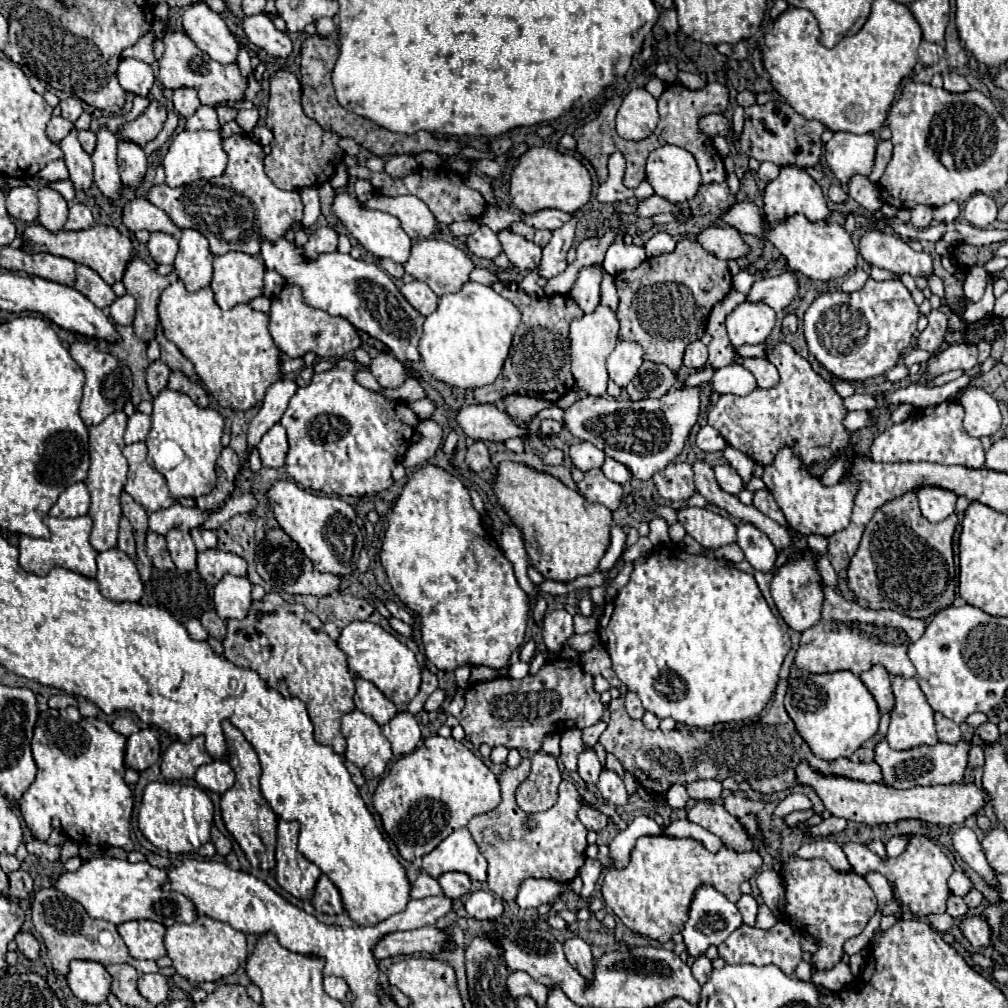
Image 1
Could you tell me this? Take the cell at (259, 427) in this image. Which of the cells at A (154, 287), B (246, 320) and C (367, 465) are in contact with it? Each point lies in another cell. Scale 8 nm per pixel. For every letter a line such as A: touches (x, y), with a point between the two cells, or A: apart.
A: apart
B: touches (267, 389)
C: touches (287, 404)

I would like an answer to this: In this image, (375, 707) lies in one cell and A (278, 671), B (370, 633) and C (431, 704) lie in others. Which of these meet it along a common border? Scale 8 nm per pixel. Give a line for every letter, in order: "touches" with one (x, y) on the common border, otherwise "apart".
A: touches (354, 693)
B: touches (379, 691)
C: apart

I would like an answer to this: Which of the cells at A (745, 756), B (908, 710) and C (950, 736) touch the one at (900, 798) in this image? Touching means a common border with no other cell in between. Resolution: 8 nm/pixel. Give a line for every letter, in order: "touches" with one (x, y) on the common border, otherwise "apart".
A: touches (828, 775)
B: apart
C: apart

